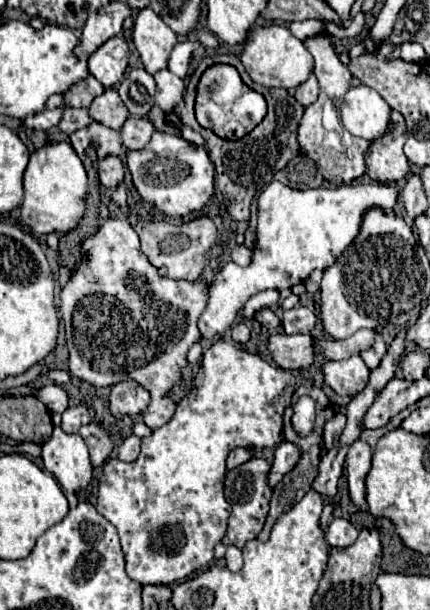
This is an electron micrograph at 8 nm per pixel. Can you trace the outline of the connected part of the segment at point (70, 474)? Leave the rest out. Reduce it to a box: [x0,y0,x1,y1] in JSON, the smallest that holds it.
[41,426,93,492]

